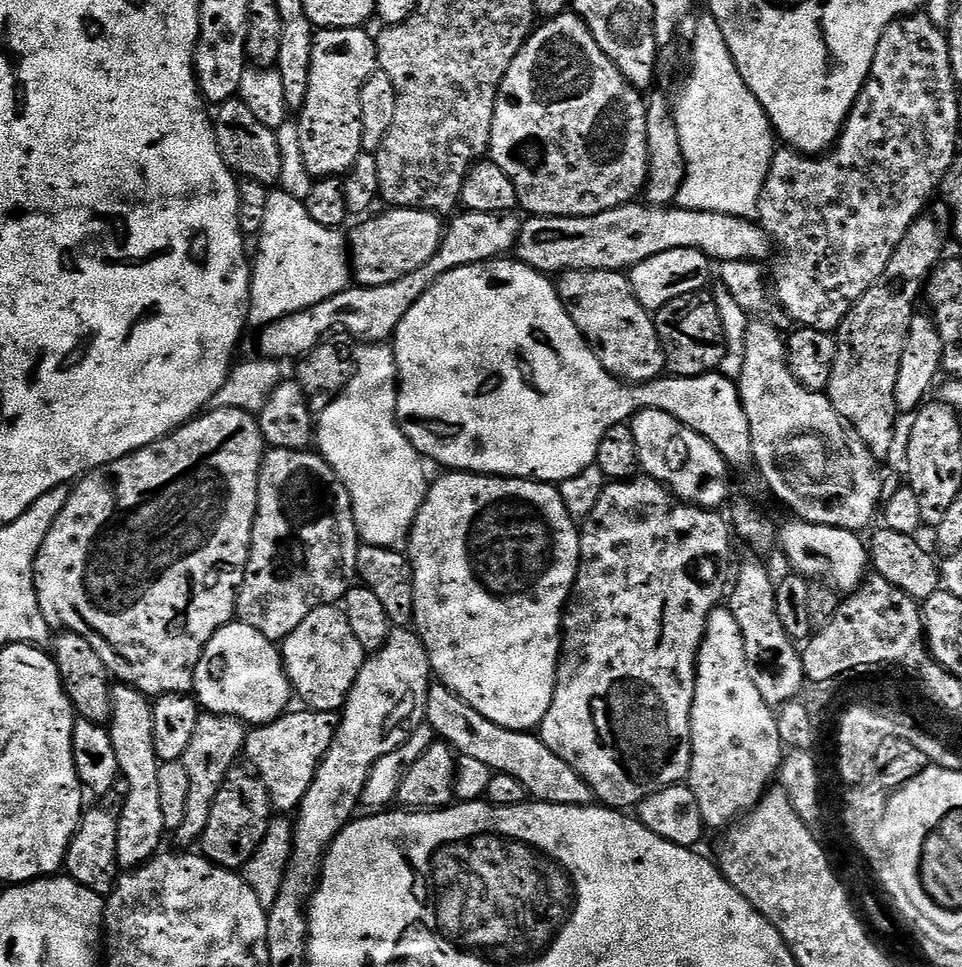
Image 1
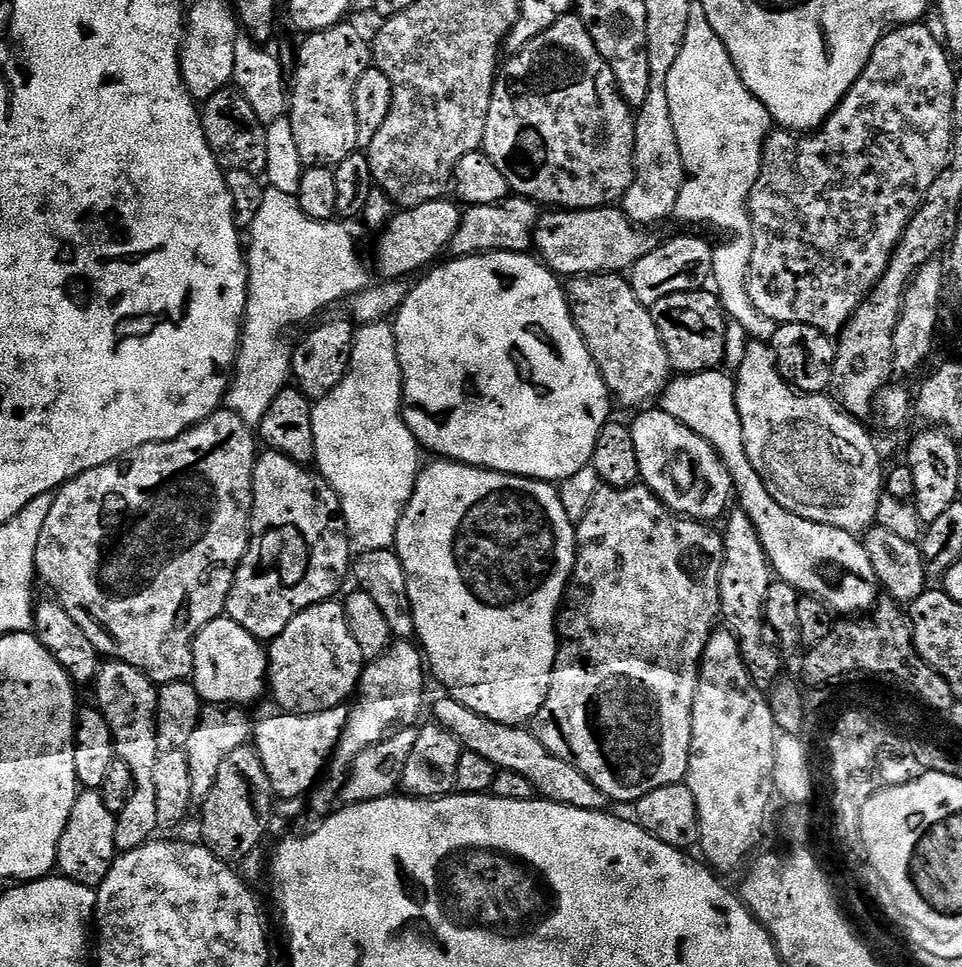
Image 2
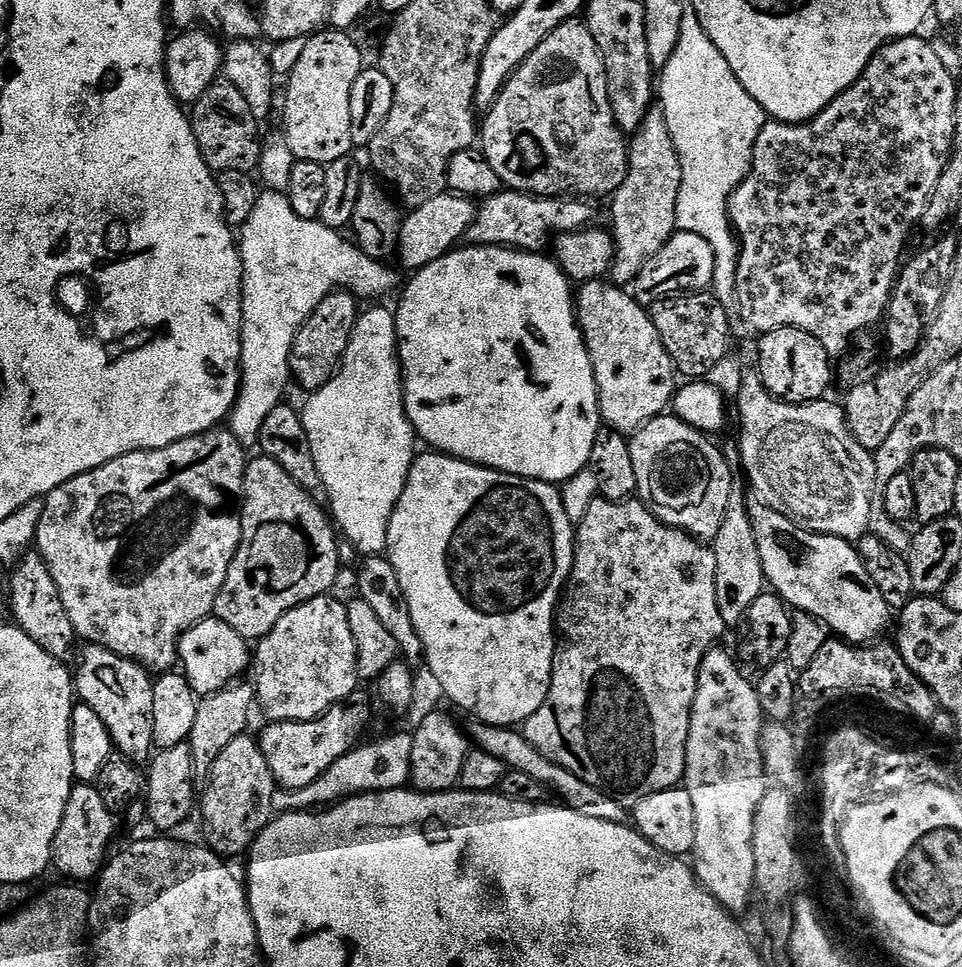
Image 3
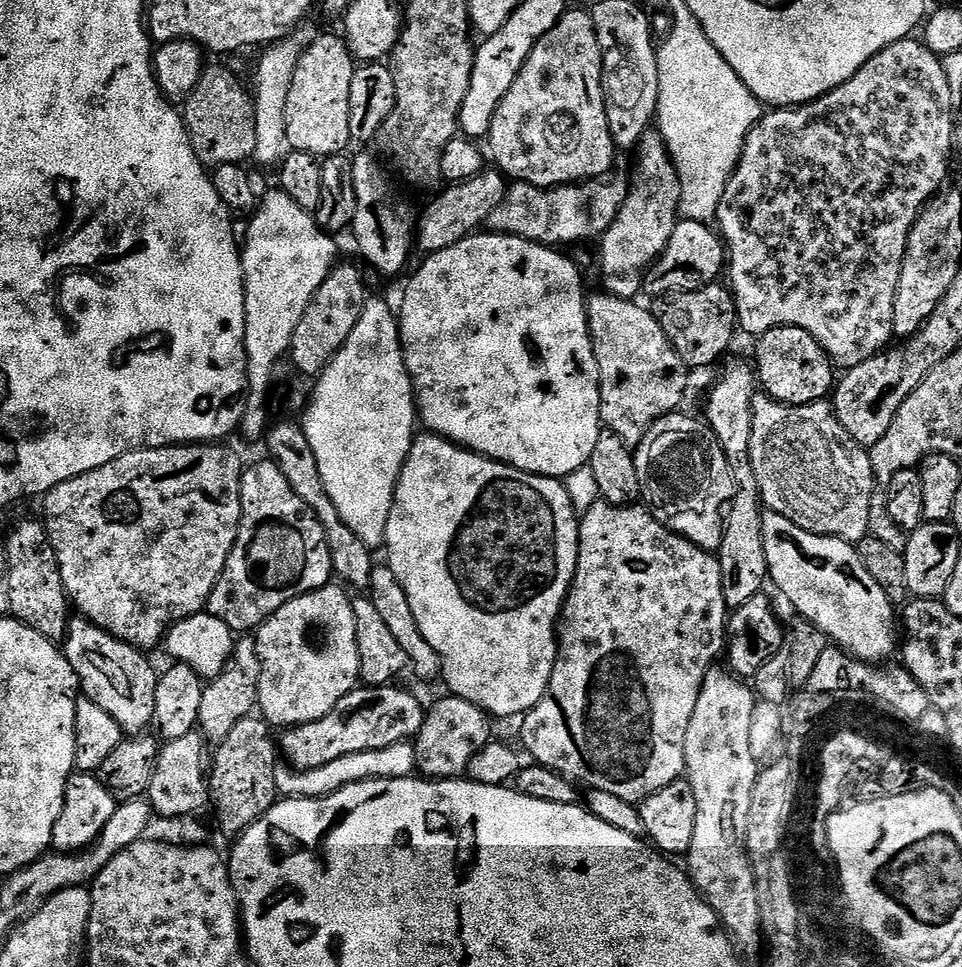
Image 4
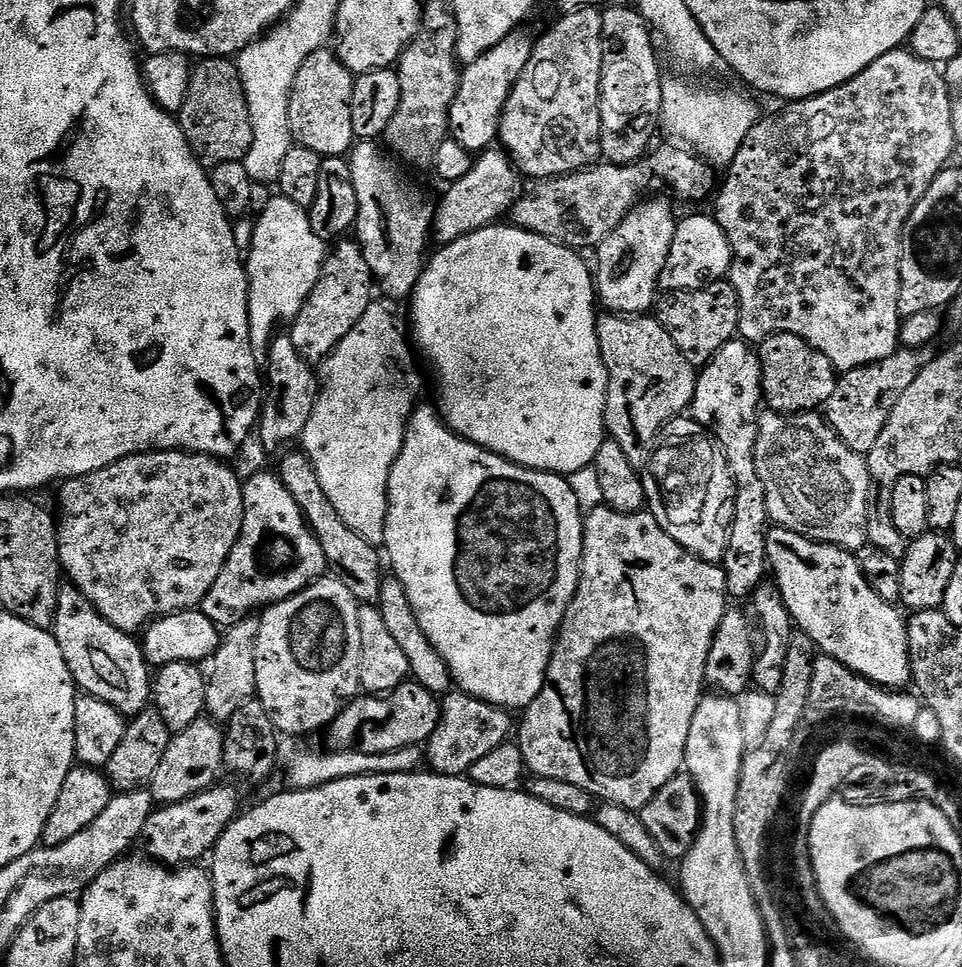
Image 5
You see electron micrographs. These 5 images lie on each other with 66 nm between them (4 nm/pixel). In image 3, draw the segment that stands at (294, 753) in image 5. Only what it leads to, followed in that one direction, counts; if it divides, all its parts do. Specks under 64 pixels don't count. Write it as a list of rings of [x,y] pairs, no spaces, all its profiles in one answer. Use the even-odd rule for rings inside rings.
[[[406,731],[397,736],[388,736],[385,740],[376,740],[373,744],[361,743],[352,749],[330,770],[326,770],[314,782],[301,788],[286,788],[278,790],[272,799],[273,813],[301,812],[316,810],[321,806],[331,806],[347,797],[357,796],[363,792],[385,792],[388,789],[403,788],[409,783],[412,774],[412,737]]]

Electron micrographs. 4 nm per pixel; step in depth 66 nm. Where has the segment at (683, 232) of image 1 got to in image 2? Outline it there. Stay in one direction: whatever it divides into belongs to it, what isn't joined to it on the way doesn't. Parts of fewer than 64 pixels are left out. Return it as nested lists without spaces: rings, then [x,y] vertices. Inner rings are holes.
[[[616,206],[579,210],[548,210],[536,223],[532,235],[534,252],[551,272],[561,278],[596,273],[627,273],[658,243],[655,231],[645,230],[628,219]]]

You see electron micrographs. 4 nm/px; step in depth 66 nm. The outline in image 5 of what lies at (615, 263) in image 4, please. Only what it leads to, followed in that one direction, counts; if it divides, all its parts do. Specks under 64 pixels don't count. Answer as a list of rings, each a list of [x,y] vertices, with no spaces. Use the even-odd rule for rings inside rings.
[[[645,198],[599,244],[596,264],[594,260],[594,283],[599,301],[607,311],[617,315],[643,315],[655,305],[660,275],[674,242],[677,223],[678,216],[672,213],[670,201]]]

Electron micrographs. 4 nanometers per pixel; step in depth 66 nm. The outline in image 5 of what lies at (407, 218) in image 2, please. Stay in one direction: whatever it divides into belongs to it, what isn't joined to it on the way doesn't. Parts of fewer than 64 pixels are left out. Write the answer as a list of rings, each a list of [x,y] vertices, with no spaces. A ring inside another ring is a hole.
[[[485,150],[475,157],[470,174],[466,174],[466,178],[458,178],[451,181],[447,185],[448,193],[441,198],[440,204],[434,208],[434,236],[440,239],[441,245],[454,242],[458,238],[462,238],[471,232],[477,232],[483,228],[487,228],[499,221],[501,218],[507,217],[511,213],[512,208],[516,204],[516,199],[522,194],[522,176],[518,171],[513,159],[508,155],[507,151]]]

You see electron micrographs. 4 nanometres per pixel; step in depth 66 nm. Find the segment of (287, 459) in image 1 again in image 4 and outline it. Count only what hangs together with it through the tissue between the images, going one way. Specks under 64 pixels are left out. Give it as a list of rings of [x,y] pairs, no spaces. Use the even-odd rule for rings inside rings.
[[[263,459],[243,469],[240,478],[242,518],[238,538],[206,605],[206,610],[211,616],[226,622],[226,626],[236,634],[251,633],[267,622],[278,610],[282,610],[286,602],[307,592],[324,588],[334,576],[330,546],[322,522],[294,490],[294,486],[286,482],[286,474],[282,474],[275,460]]]

